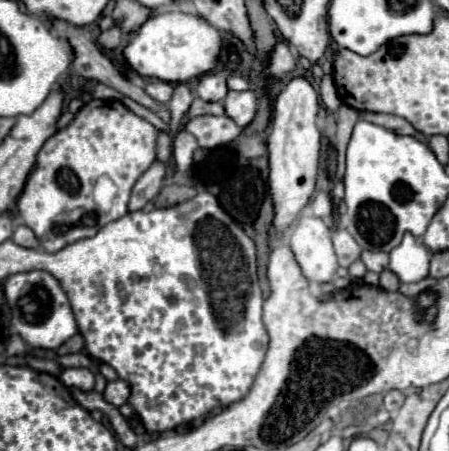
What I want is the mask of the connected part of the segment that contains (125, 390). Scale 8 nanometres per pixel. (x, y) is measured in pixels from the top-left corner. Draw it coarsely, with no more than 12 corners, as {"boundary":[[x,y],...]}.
{"boundary":[[122,379],[108,381],[102,397],[110,405],[124,405],[130,387]]}

